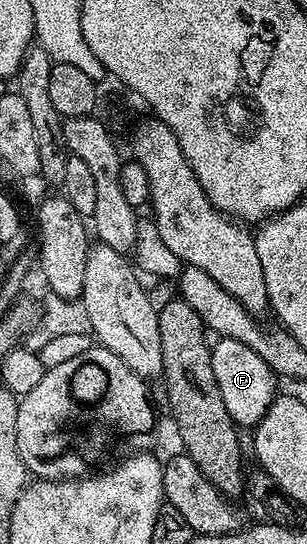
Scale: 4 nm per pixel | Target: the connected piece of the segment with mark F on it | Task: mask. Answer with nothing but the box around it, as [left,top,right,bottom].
[210,339,275,430]

